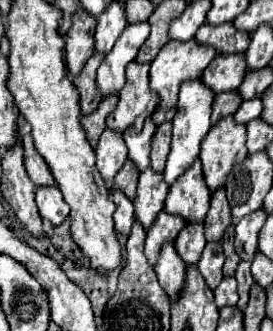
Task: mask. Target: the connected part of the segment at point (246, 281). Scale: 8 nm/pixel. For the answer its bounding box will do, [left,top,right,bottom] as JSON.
[234,261,252,311]

